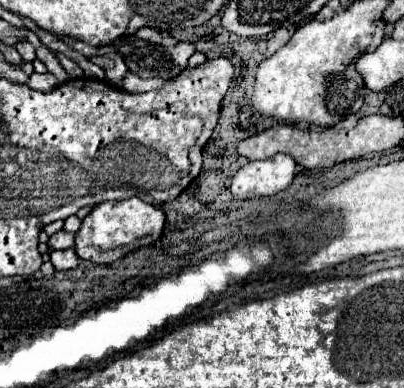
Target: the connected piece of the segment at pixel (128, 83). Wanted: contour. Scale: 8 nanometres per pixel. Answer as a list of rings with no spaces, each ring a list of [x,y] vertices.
[[[126,72],[126,76],[122,78],[122,88],[124,88],[126,92],[134,92],[134,94],[160,88],[162,84],[164,84],[164,79],[162,78],[144,79],[140,78],[138,74],[134,74],[134,72]]]

